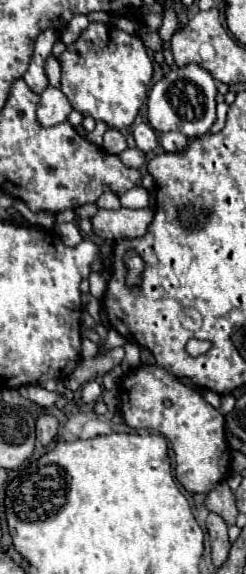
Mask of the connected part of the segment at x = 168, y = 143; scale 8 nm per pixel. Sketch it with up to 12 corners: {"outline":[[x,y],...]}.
{"outline":[[165,132],[159,142],[165,152],[181,152],[189,138],[181,132]]}

